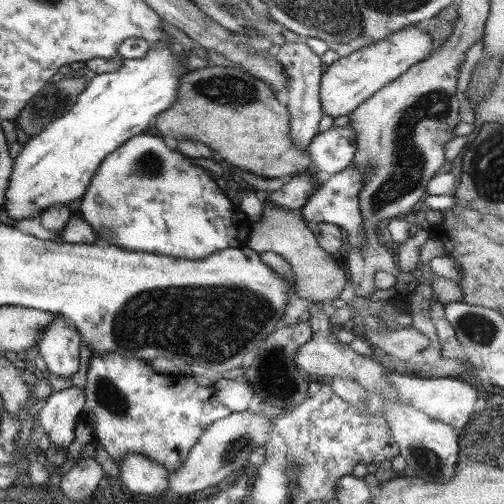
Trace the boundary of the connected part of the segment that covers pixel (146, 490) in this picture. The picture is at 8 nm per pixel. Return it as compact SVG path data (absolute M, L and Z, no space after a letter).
M126 454L119 464L119 482L133 494L157 497L169 487L168 472L164 466L146 456Z

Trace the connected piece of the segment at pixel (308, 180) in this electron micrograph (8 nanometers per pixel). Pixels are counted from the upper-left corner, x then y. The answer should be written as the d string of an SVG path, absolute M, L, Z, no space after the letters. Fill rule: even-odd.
M309 170L300 175L290 176L284 180L280 189L265 194L263 202L284 209L301 210L307 202L308 195L313 192L315 178L317 178L317 174L311 173Z

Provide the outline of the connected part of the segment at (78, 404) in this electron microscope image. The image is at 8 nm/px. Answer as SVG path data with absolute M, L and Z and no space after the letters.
M69 386L46 396L38 407L38 425L49 437L51 447L67 450L73 440L73 429L81 419L81 409L85 402L84 389Z

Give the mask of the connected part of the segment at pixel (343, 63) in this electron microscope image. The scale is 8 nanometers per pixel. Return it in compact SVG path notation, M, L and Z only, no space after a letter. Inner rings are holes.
M415 25L405 26L405 28L389 34L383 40L363 46L363 48L359 48L359 50L355 50L355 52L351 52L347 56L341 55L339 59L332 62L329 66L325 66L325 72L321 74L318 96L322 114L328 114L333 118L348 115L374 92L377 92L377 90L404 74L412 64L423 60L429 51L431 51L431 36Z

